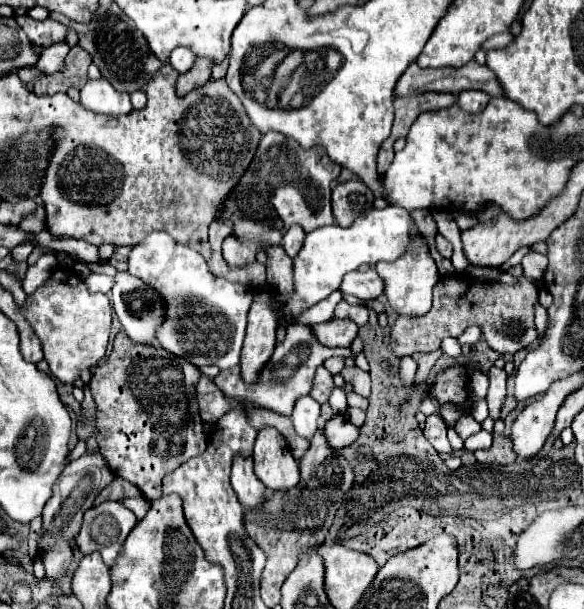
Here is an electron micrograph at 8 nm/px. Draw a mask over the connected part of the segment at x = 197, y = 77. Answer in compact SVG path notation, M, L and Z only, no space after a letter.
M198 57L194 69L190 69L190 73L184 73L178 77L176 83L176 95L184 97L186 93L190 93L192 89L202 87L208 79L210 79L210 69L212 69L212 61L206 61L204 57Z

